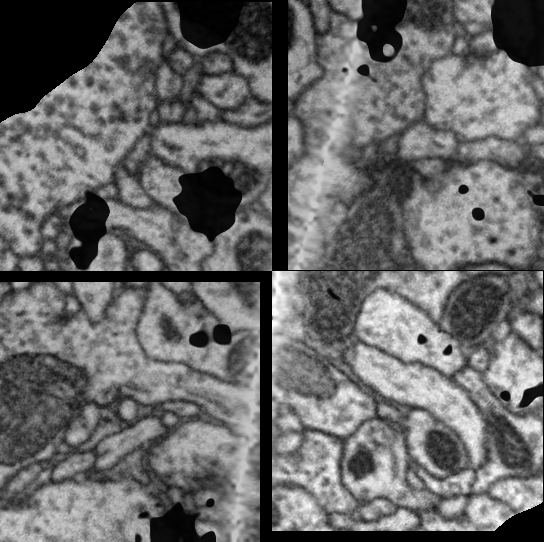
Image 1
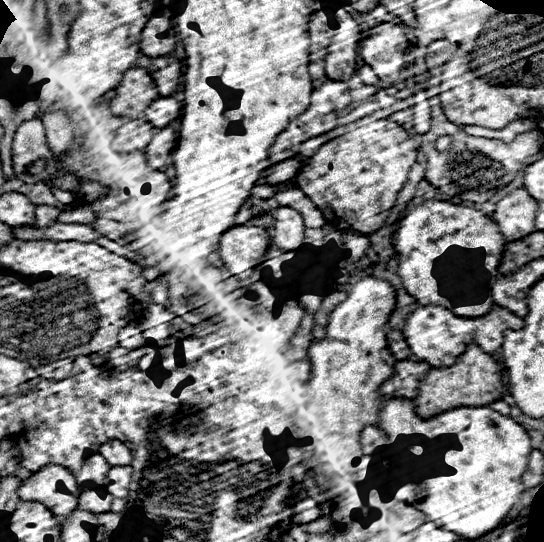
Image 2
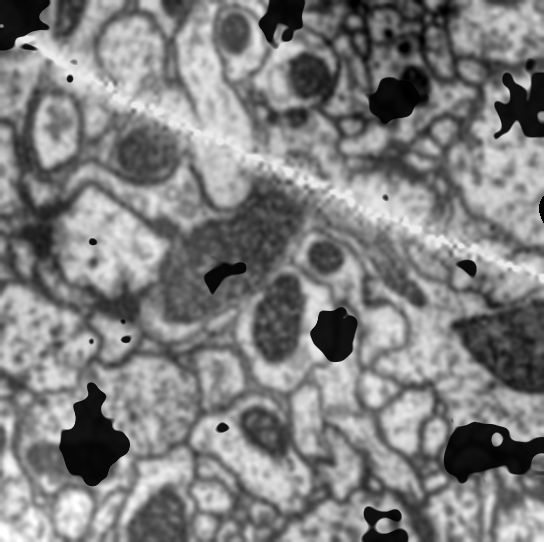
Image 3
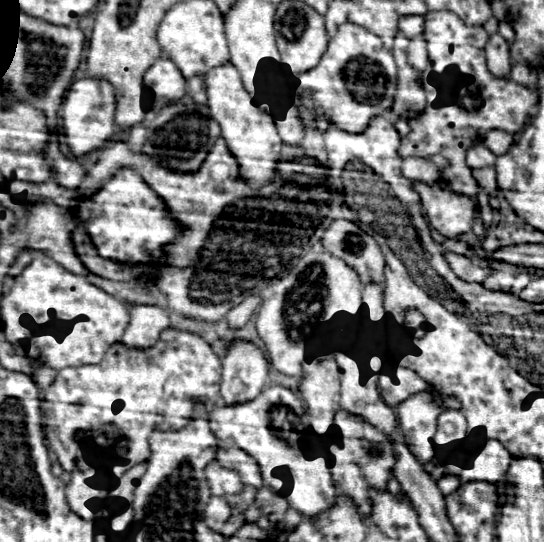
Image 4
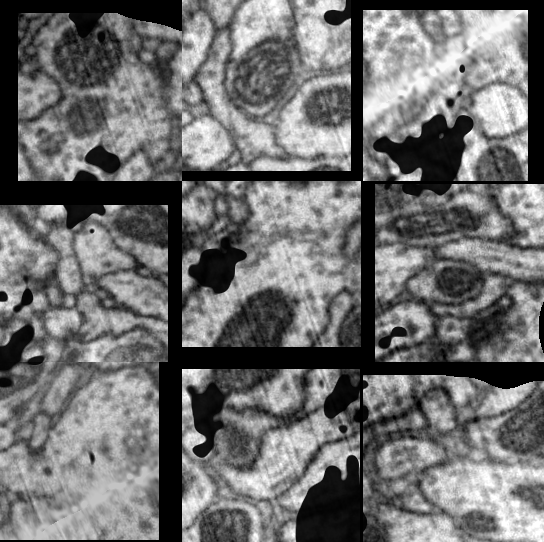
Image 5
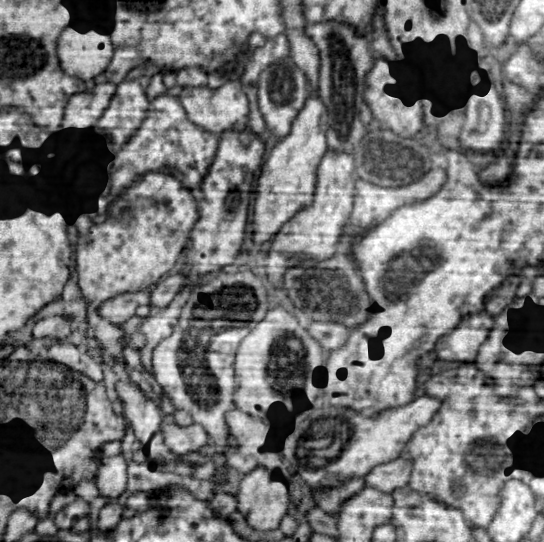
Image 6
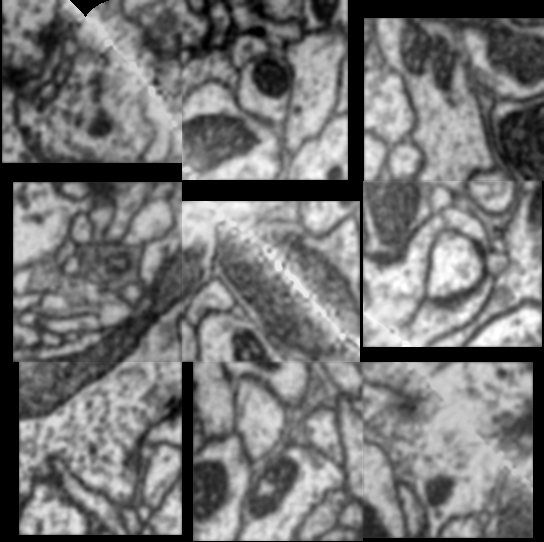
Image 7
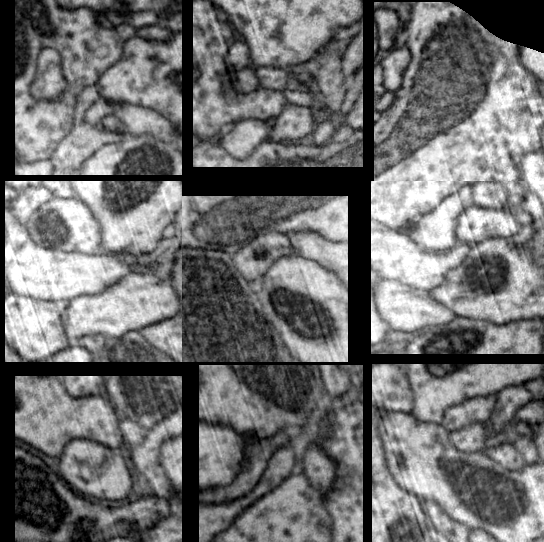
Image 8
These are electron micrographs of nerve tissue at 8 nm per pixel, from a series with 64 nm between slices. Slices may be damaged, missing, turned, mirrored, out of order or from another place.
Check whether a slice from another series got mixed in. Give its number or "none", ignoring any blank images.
2

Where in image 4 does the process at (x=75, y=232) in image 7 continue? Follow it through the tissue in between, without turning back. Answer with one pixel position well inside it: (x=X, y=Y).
(x=486, y=178)

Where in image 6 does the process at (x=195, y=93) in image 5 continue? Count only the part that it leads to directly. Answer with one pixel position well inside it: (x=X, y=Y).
(x=321, y=523)

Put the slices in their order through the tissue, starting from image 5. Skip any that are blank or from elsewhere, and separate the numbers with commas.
5, 6, 1, 3, 4, 8, 7

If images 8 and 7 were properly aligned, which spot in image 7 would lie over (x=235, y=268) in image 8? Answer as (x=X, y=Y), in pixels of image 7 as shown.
(x=228, y=286)

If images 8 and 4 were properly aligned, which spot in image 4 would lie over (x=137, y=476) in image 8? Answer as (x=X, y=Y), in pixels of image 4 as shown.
(x=93, y=162)

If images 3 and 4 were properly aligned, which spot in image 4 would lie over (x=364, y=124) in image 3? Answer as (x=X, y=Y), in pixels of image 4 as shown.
(x=417, y=128)

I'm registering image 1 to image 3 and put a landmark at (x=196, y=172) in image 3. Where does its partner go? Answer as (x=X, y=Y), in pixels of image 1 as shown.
(x=421, y=314)

